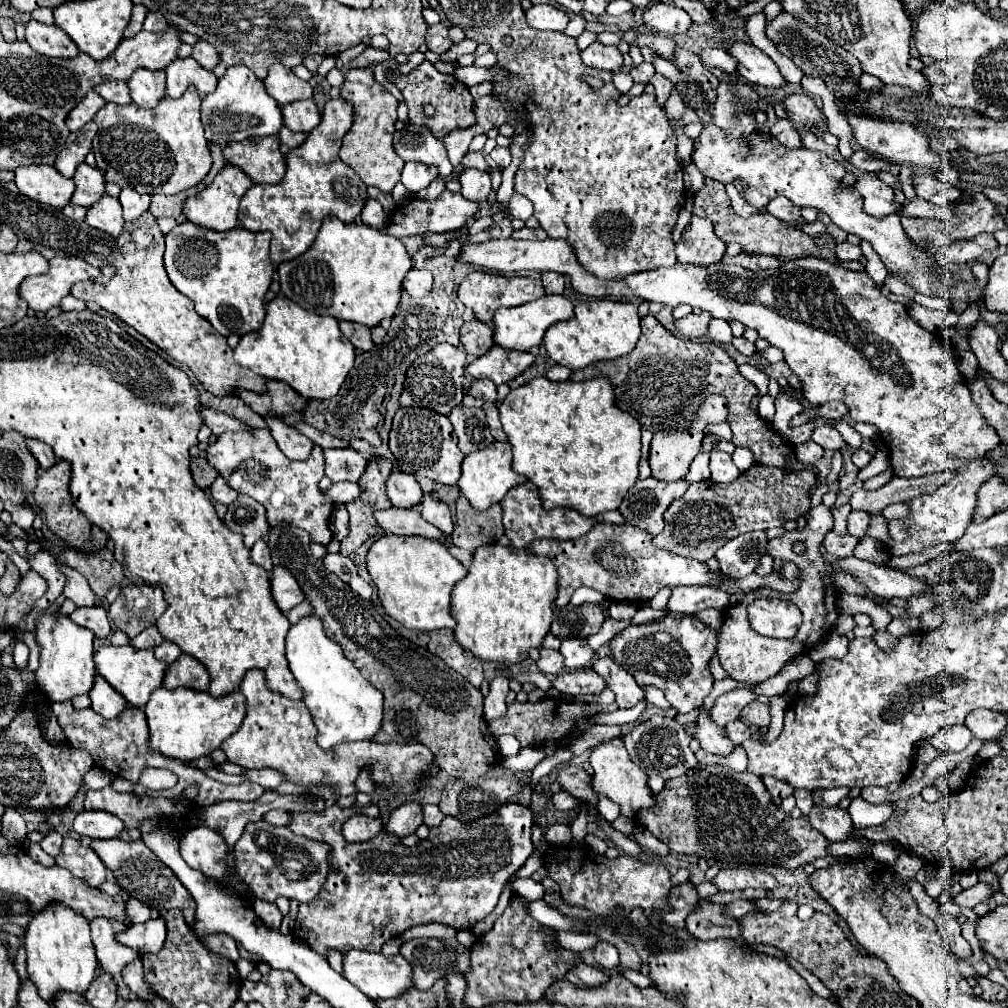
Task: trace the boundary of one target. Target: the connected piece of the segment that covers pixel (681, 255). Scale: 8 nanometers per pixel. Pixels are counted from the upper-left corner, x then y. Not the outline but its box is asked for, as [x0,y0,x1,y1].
[677,217,725,265]

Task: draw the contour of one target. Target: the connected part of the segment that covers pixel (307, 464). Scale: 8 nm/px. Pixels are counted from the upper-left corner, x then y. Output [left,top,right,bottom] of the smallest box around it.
[207,429,335,545]

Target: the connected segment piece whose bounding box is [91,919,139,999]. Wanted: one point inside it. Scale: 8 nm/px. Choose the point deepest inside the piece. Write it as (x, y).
(113, 956)

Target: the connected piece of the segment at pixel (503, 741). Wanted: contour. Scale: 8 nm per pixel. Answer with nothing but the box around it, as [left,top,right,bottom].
[497,735,519,755]

